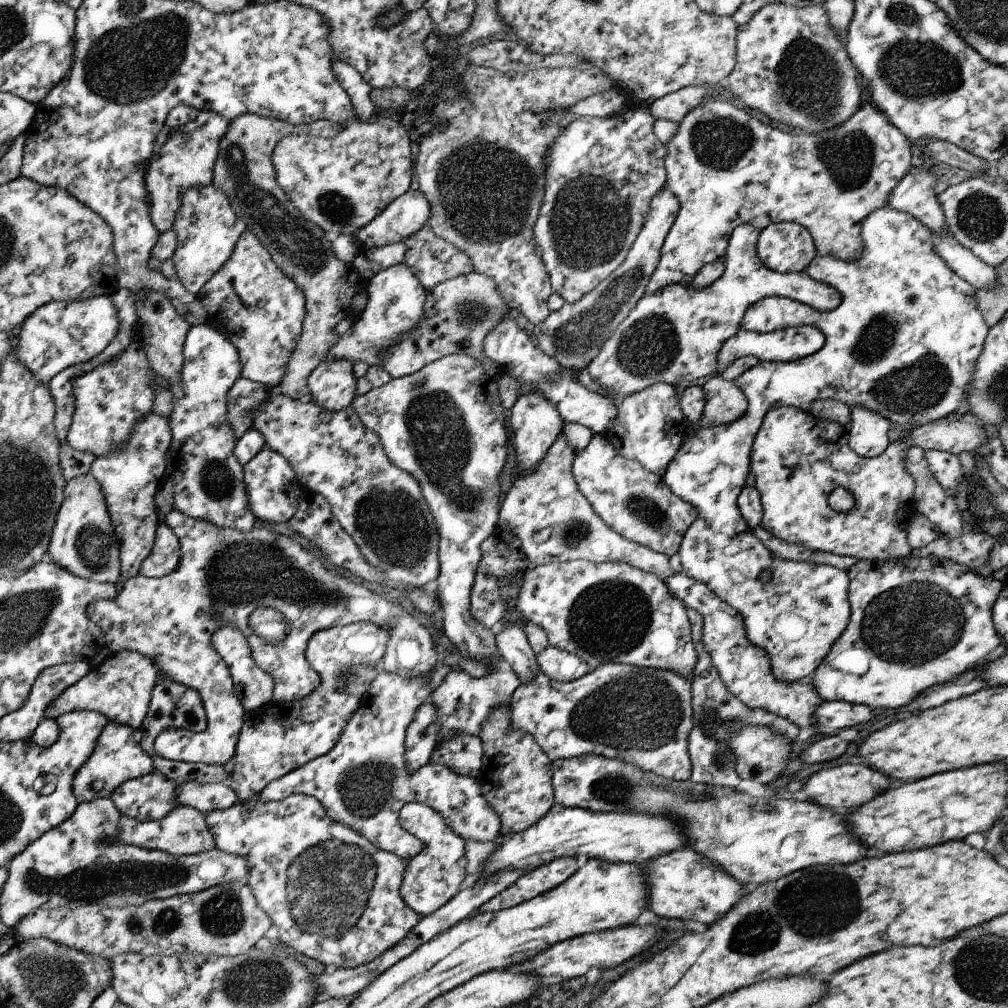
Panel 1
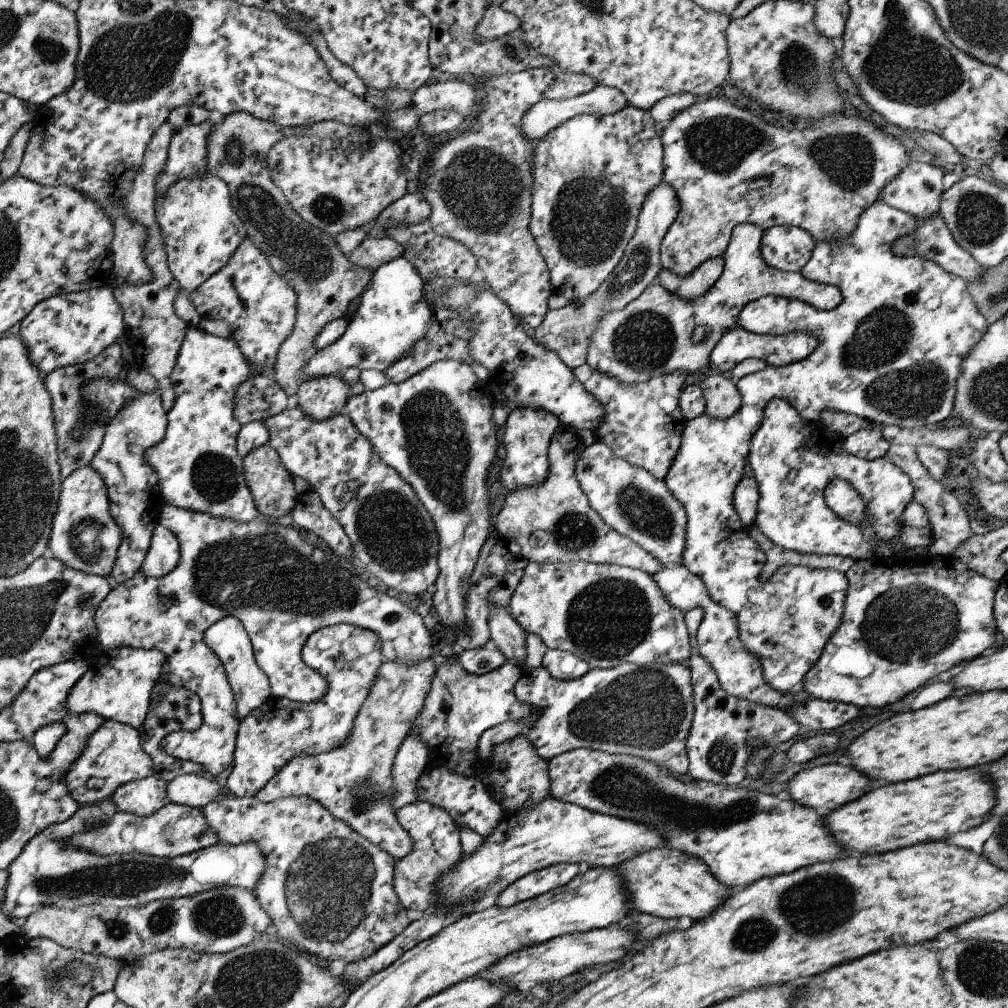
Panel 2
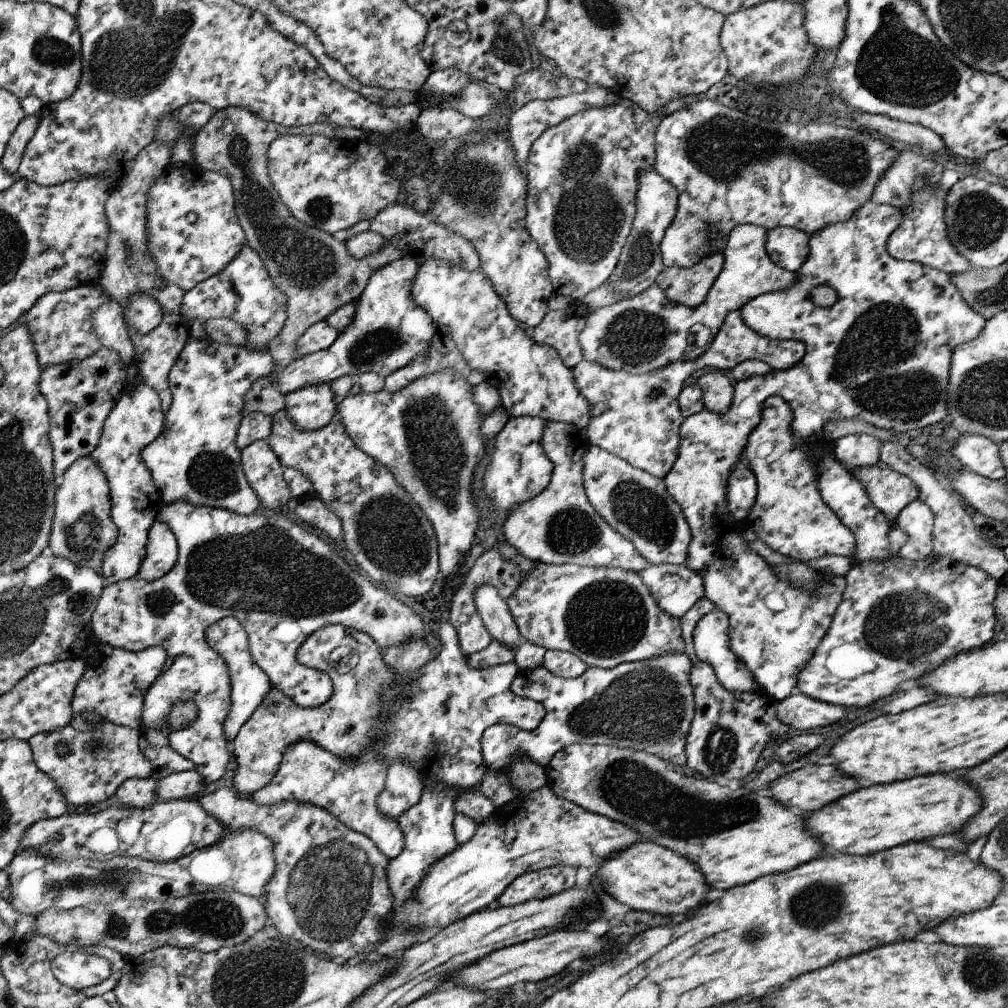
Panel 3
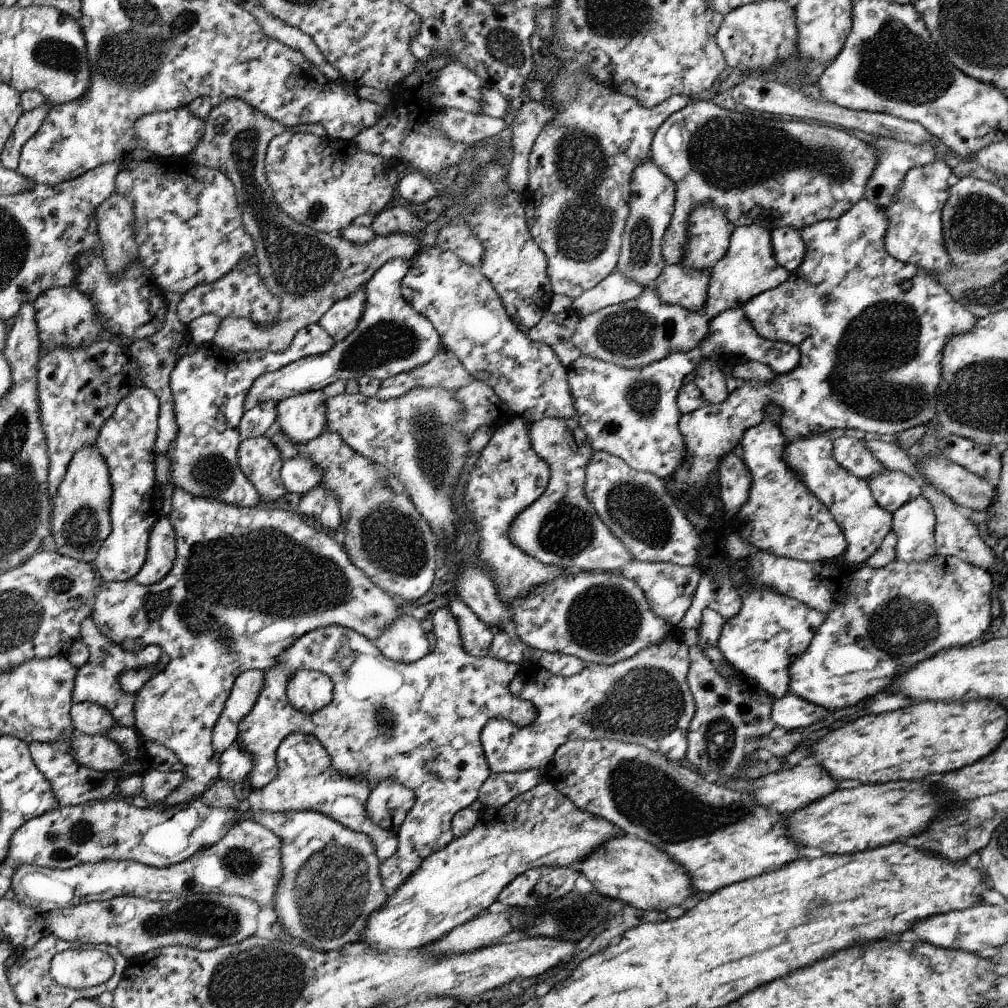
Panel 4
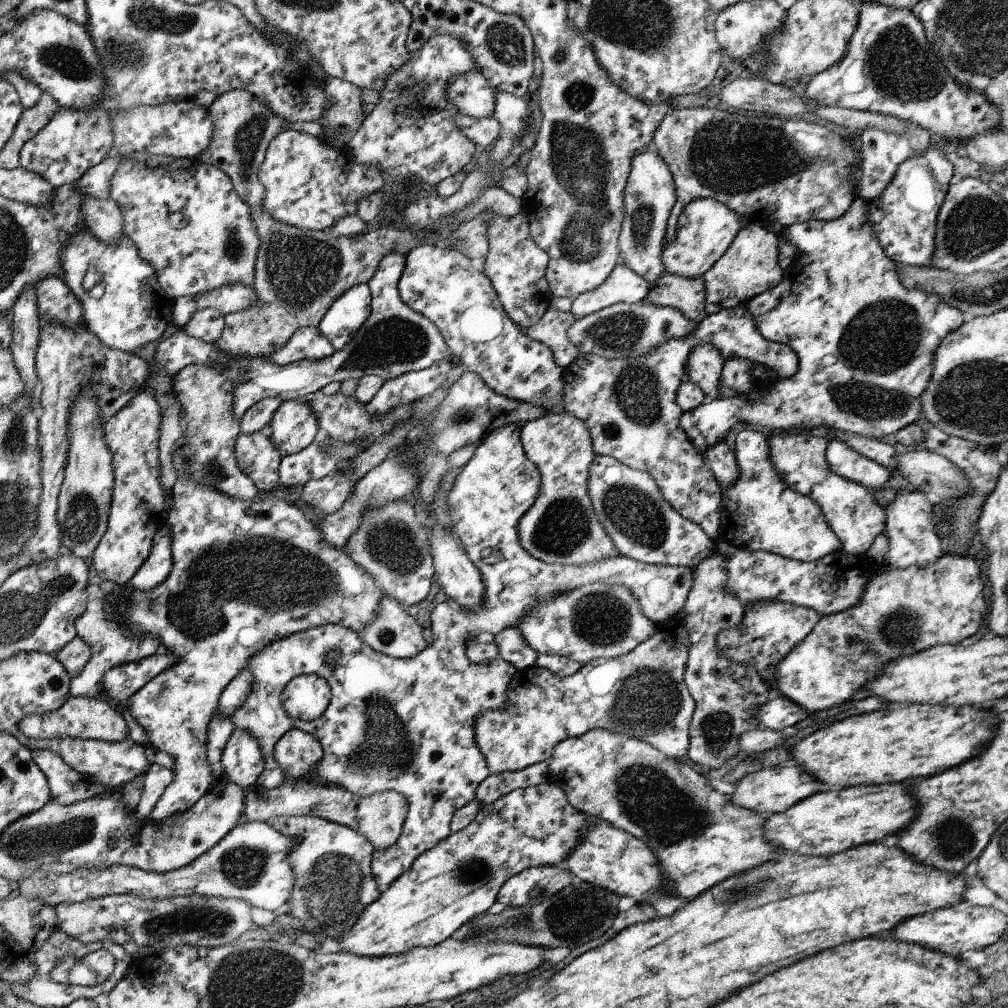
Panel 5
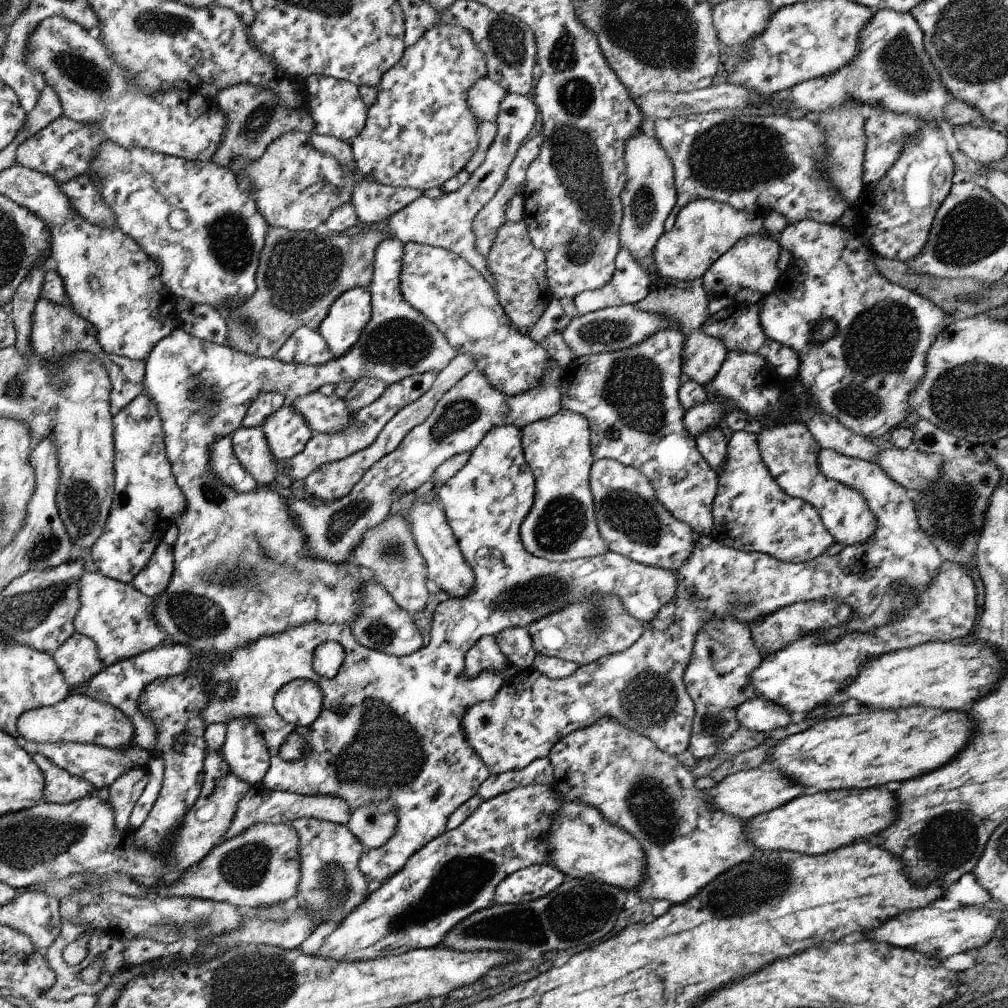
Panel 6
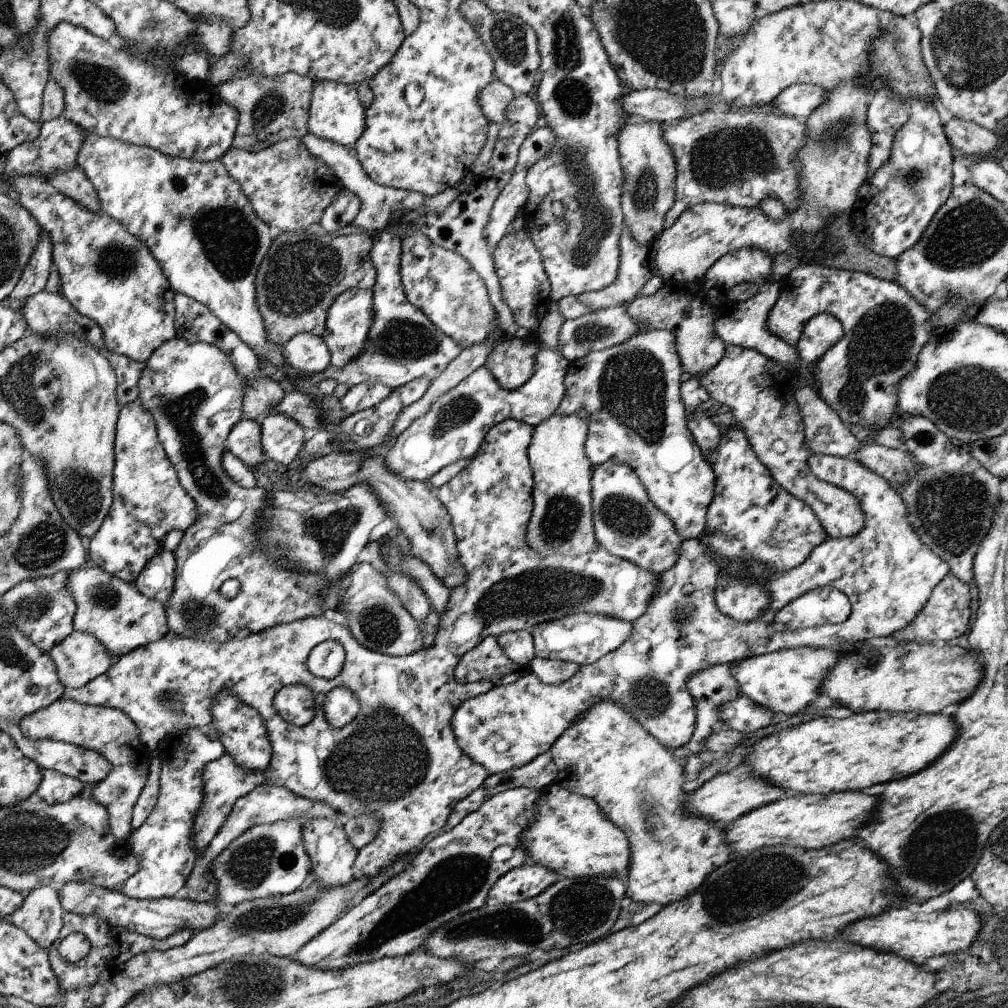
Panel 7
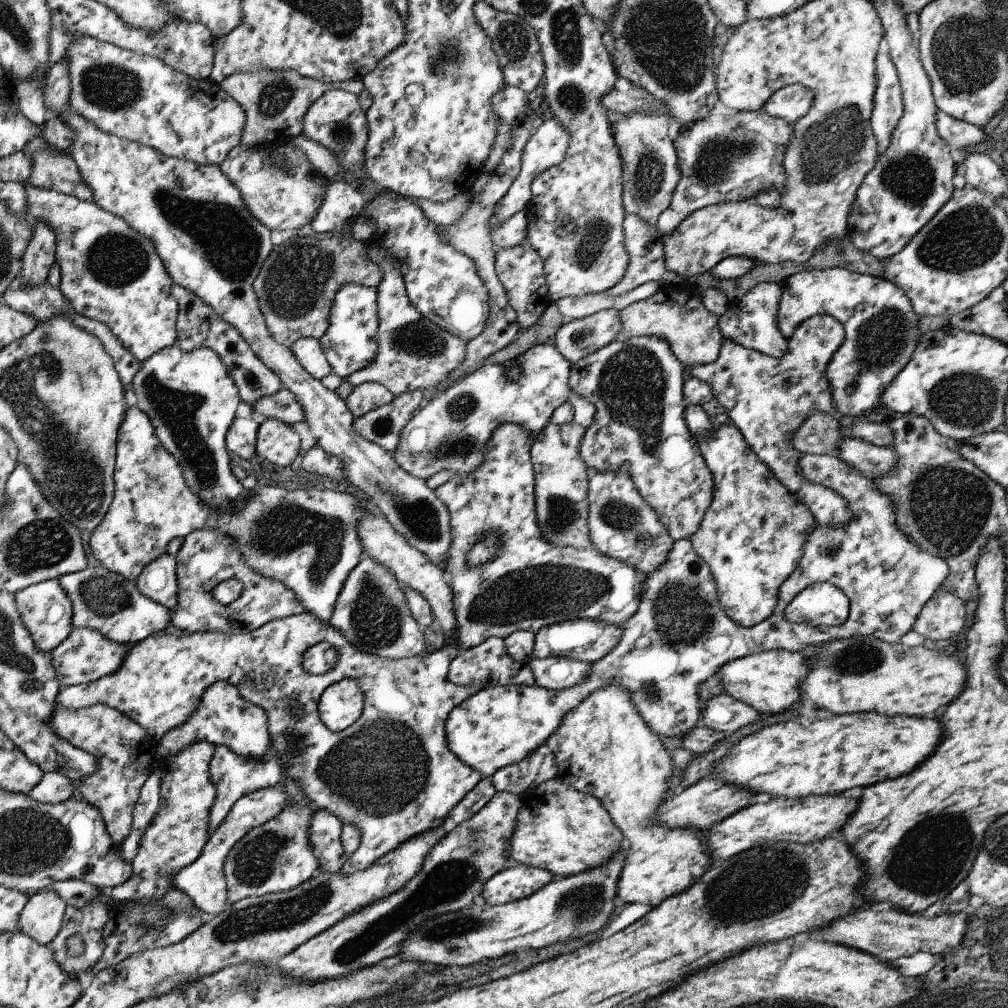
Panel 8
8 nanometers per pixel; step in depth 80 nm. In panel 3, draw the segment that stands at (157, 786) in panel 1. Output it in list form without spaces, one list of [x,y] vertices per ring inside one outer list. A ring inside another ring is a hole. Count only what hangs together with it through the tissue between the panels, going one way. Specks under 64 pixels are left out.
[[[155,776],[124,780],[116,789],[115,798],[124,807],[146,809],[158,800],[155,790],[157,781]]]

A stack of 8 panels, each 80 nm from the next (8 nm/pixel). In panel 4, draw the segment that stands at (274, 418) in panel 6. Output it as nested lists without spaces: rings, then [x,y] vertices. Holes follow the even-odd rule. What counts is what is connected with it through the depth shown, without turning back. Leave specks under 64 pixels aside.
[[[307,391],[277,403],[280,433],[293,442],[313,440],[325,426],[326,400],[322,391]]]

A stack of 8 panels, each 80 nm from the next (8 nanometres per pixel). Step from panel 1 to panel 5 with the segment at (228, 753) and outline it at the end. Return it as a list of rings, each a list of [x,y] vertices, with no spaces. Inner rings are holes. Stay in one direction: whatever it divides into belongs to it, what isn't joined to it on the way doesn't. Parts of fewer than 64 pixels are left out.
[[[180,444],[172,453],[172,465],[176,472],[176,479],[171,490],[171,503],[167,511],[166,524],[170,527],[172,536],[173,549],[173,568],[170,570],[169,576],[160,585],[148,590],[147,592],[138,591],[131,586],[123,586],[125,592],[117,591],[110,596],[108,600],[108,610],[125,625],[132,635],[136,637],[151,637],[157,639],[161,644],[161,650],[169,652],[176,656],[174,665],[169,665],[169,668],[151,680],[147,681],[141,689],[129,698],[128,713],[136,720],[139,726],[142,726],[146,732],[148,742],[156,749],[166,752],[176,763],[171,771],[174,780],[170,782],[167,790],[164,791],[157,804],[155,804],[151,813],[148,814],[147,821],[165,821],[175,813],[182,813],[190,808],[195,801],[198,801],[205,793],[209,792],[213,784],[214,777],[211,766],[207,762],[207,732],[208,726],[214,718],[215,711],[218,708],[220,695],[223,690],[230,684],[231,680],[236,675],[247,669],[250,664],[250,659],[271,645],[275,641],[281,641],[290,634],[299,633],[313,627],[323,625],[341,625],[356,633],[365,629],[380,612],[380,601],[384,595],[382,591],[374,585],[373,578],[367,574],[362,567],[353,562],[344,548],[332,547],[325,539],[324,534],[315,526],[314,520],[305,510],[297,509],[297,506],[289,505],[285,501],[277,500],[272,494],[262,495],[251,500],[232,499],[215,489],[201,484],[195,484],[188,479],[188,463],[180,455]],[[316,674],[293,677],[283,689],[284,709],[293,718],[312,721],[330,704],[331,690],[328,682]]]

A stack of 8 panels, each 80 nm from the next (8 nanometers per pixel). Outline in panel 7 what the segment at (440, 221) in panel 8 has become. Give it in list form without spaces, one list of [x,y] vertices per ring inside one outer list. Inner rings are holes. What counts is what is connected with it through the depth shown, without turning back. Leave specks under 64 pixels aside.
[[[309,132],[305,133],[301,140],[307,146],[307,150],[316,159],[323,161],[339,178],[343,188],[347,189],[351,194],[354,194],[360,202],[355,218],[350,222],[351,226],[355,228],[362,228],[363,231],[371,232],[372,230],[379,230],[379,228],[386,228],[392,213],[396,211],[408,211],[411,209],[427,209],[430,211],[441,212],[451,201],[458,197],[459,191],[453,188],[446,188],[439,194],[434,194],[430,197],[425,197],[419,191],[410,191],[405,189],[398,189],[395,187],[388,187],[385,185],[378,185],[373,182],[363,172],[359,161],[356,159],[353,149],[343,146],[341,143],[333,142],[327,138],[316,137]]]

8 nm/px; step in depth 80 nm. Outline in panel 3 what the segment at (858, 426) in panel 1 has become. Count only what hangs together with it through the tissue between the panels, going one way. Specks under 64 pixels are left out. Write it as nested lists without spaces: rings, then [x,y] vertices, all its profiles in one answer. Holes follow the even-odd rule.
[[[867,434],[845,435],[834,440],[831,454],[843,467],[854,469],[875,464],[879,458],[882,442]]]

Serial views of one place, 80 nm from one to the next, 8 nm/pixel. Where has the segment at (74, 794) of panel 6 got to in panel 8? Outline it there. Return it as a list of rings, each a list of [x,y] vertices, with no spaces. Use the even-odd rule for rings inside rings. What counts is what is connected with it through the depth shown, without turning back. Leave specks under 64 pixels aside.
[[[62,772],[44,773],[42,781],[29,793],[35,802],[60,804],[73,794],[73,786],[69,778]]]

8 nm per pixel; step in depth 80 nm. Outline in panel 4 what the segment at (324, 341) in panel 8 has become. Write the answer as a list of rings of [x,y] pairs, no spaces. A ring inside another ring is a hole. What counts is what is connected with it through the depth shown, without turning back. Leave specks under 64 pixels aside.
[[[359,287],[353,294],[331,305],[329,312],[317,323],[326,330],[326,333],[334,340],[334,344],[343,341],[361,320],[365,302],[364,287]]]

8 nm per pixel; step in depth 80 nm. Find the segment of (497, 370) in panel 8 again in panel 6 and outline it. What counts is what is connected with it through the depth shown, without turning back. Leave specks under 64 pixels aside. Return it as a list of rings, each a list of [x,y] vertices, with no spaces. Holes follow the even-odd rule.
[[[548,358],[548,366],[540,382],[532,389],[513,396],[504,395],[489,383],[489,378],[478,368],[467,371],[460,379],[453,383],[453,386],[446,390],[437,401],[435,408],[426,416],[426,419],[404,436],[404,439],[397,445],[395,450],[382,456],[374,465],[371,465],[361,480],[339,500],[330,503],[315,501],[307,496],[304,499],[295,499],[294,496],[286,498],[288,509],[292,512],[296,525],[306,534],[306,547],[308,553],[315,558],[329,562],[340,563],[346,561],[348,555],[352,555],[355,548],[362,542],[365,532],[378,525],[388,514],[389,506],[393,500],[399,499],[408,492],[417,490],[423,482],[432,480],[433,472],[446,461],[459,453],[471,453],[479,441],[489,430],[499,425],[515,425],[520,430],[526,424],[538,421],[554,415],[559,408],[559,376],[561,367],[555,361]]]

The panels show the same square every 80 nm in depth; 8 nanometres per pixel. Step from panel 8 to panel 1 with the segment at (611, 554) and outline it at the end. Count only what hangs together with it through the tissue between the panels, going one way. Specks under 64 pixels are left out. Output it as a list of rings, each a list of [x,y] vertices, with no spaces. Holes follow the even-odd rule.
[[[594,434],[586,449],[576,452],[573,476],[583,498],[607,527],[626,540],[665,554],[667,558],[677,553],[685,530],[695,520],[695,510],[674,496],[661,477],[651,474],[639,462],[615,454],[603,435]]]

